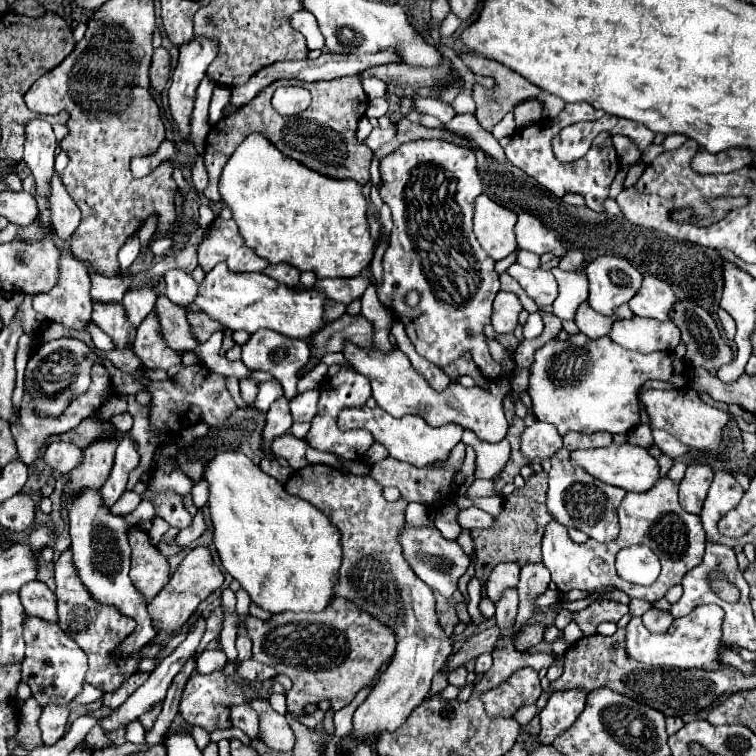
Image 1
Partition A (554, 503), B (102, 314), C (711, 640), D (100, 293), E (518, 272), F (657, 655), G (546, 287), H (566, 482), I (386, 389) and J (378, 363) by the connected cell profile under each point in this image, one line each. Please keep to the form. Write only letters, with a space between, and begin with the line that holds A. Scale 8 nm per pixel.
A H
B
C F
D
E G
I J

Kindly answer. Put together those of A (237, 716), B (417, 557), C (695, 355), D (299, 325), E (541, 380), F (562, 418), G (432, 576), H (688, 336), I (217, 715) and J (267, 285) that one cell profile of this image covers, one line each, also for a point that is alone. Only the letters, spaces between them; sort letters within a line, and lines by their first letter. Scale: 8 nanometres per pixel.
A
B G
C H
D J
E F
I

